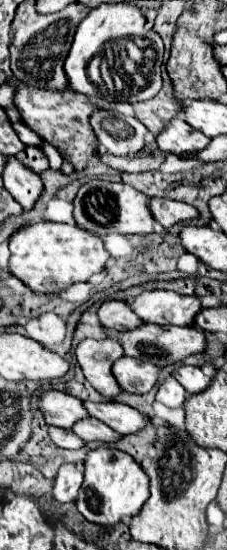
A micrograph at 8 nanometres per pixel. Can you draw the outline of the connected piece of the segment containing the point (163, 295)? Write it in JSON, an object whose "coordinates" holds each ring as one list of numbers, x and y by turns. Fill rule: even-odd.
{"coordinates":[[149,290,141,292,131,310,143,320,151,324,177,324,189,326,193,324,195,312,199,312,201,302,197,296,181,296,171,290]]}

